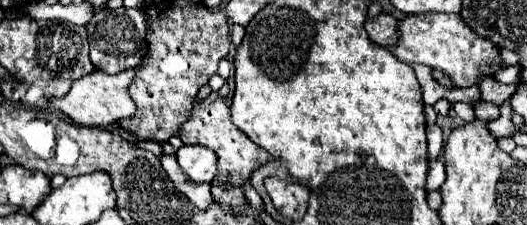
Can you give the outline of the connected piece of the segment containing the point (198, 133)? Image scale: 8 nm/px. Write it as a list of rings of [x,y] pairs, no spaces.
[[[211,92],[203,100],[195,98],[191,116],[187,122],[183,122],[183,126],[179,130],[179,138],[183,140],[183,144],[201,144],[201,146],[213,148],[217,152],[219,164],[217,164],[217,174],[211,182],[211,190],[219,204],[225,204],[225,206],[247,204],[239,184],[249,180],[249,174],[253,172],[253,168],[257,168],[257,166],[265,164],[265,160],[269,160],[269,152],[261,150],[257,144],[251,142],[249,136],[245,136],[241,130],[237,130],[237,126],[231,122],[229,106],[217,92]]]

